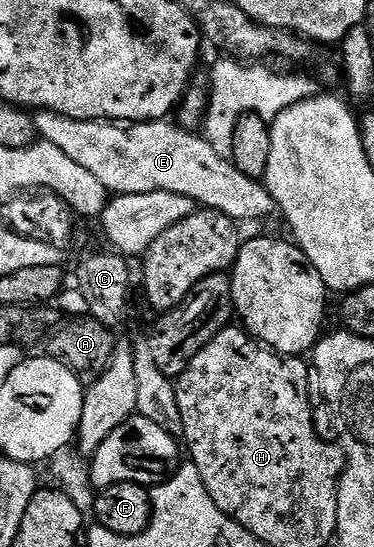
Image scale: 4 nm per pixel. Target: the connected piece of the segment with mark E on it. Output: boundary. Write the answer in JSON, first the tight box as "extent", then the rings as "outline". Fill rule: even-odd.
{"extent":[34,110,275,223],"outline":[[[39,110],[34,130],[45,142],[72,157],[114,195],[139,195],[153,191],[180,193],[196,205],[219,211],[242,223],[254,223],[275,214],[274,198],[265,182],[240,173],[229,159],[222,159],[201,134],[191,133],[174,121],[147,121],[123,125],[118,121],[69,119],[54,111]]]}

